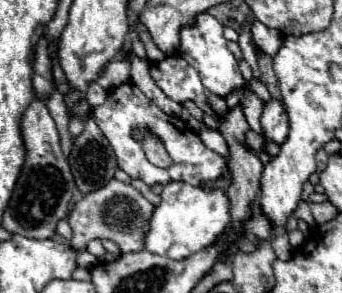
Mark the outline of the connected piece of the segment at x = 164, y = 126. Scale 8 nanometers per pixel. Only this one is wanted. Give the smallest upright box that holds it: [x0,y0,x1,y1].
[92,83,226,185]

